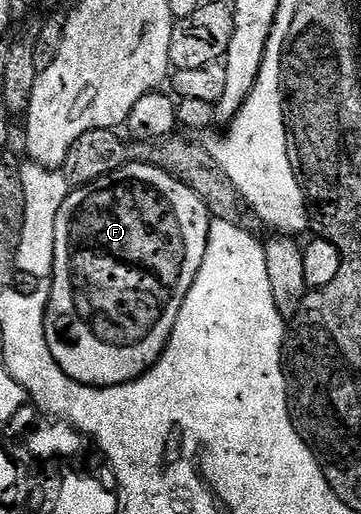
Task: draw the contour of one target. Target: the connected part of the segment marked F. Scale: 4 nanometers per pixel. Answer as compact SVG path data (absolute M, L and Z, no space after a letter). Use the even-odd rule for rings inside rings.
M132 160L119 168L118 176L131 178L121 182L120 185L96 183L72 188L68 193L57 221L55 271L49 278L51 298L47 301L47 318L45 319L45 339L49 343L49 351L53 351L53 359L57 359L57 367L61 367L61 371L65 371L65 375L69 375L69 379L82 385L96 385L99 389L135 381L137 378L145 376L159 361L159 356L171 338L171 332L177 323L181 307L185 303L185 295L189 295L189 287L193 287L193 283L201 271L201 263L207 254L207 240L213 220L203 200L188 185L181 183L176 177L165 171Z

